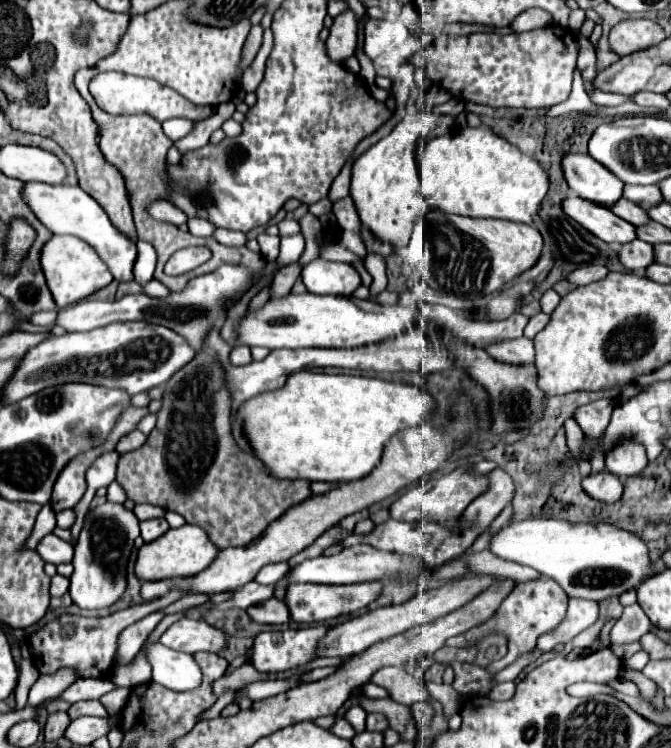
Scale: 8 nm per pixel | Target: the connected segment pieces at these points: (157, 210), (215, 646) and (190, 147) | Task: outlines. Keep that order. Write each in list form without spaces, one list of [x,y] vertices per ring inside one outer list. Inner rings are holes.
[[[152,201],[146,209],[148,209],[150,217],[154,217],[156,221],[172,223],[176,227],[186,223],[186,215],[180,209],[176,209],[172,203],[168,203],[168,201]]]
[[[182,617],[166,629],[166,633],[160,637],[160,643],[170,649],[192,655],[198,651],[218,653],[222,647],[226,647],[226,635],[208,625],[206,621]]]
[[[232,101],[222,103],[212,117],[200,121],[200,123],[194,123],[192,133],[188,133],[188,137],[182,137],[182,139],[180,139],[178,143],[174,143],[174,145],[178,147],[180,153],[186,153],[186,151],[194,151],[194,149],[198,149],[198,147],[204,147],[204,145],[210,141],[212,131],[218,129],[218,127],[222,127],[222,123],[224,123],[228,117],[232,117],[232,113],[234,113],[234,103],[232,103]]]

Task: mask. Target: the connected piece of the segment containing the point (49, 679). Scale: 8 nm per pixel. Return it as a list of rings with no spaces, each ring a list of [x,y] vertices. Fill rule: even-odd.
[[[60,669],[54,675],[40,675],[38,681],[32,685],[30,695],[28,695],[28,703],[32,707],[40,705],[46,699],[54,699],[58,697],[68,685],[72,685],[76,681],[76,671],[74,669]]]

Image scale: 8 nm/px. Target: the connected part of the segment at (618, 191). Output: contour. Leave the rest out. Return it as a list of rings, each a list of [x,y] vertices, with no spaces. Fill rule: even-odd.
[[[566,155],[562,159],[562,169],[570,191],[578,197],[604,207],[612,207],[622,199],[624,183],[590,155]]]

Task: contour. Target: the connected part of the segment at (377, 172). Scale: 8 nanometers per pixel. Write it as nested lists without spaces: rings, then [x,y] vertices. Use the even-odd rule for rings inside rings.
[[[421,92],[411,96],[412,101],[407,101],[405,106],[406,116],[410,118],[400,121],[390,135],[386,135],[384,139],[374,143],[370,149],[366,149],[354,161],[354,167],[352,167],[350,197],[356,203],[360,221],[366,223],[376,237],[380,237],[382,241],[388,241],[394,247],[408,245],[414,231],[414,219],[424,217],[430,209],[424,197],[420,197],[420,185],[418,185],[416,151],[420,147],[420,139],[426,142],[454,131],[452,129],[454,117],[432,113],[428,107],[422,109],[422,98]]]

